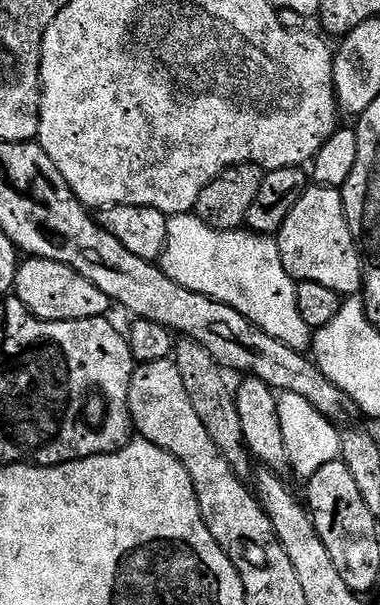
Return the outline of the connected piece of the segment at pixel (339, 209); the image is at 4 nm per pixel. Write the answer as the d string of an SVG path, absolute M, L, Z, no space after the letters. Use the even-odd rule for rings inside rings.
M312 185L299 197L297 204L293 204L293 212L285 216L285 224L281 224L277 235L281 264L285 272L295 279L296 283L312 282L322 284L325 288L333 288L341 296L355 296L363 288L363 258L359 255L357 244L353 240L353 232L347 223L343 196L338 189L330 186Z

